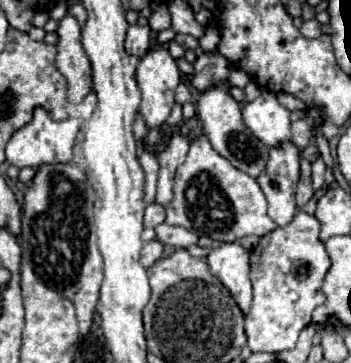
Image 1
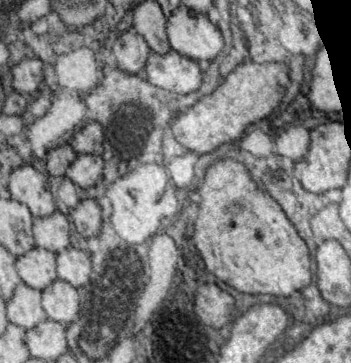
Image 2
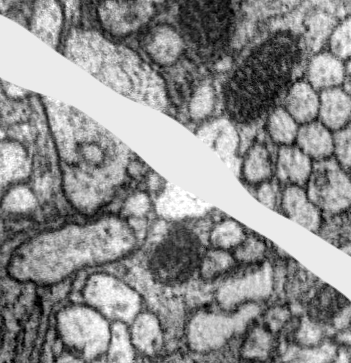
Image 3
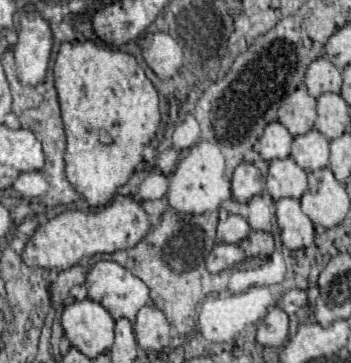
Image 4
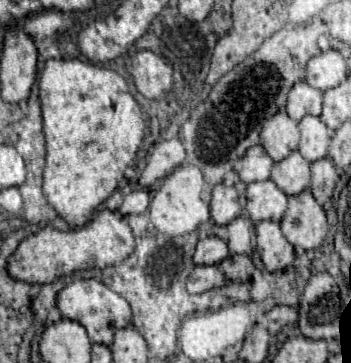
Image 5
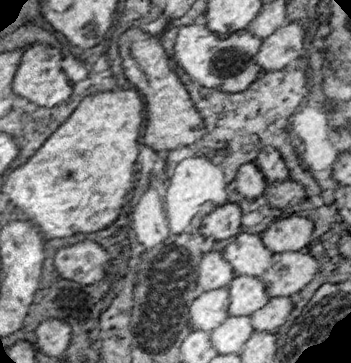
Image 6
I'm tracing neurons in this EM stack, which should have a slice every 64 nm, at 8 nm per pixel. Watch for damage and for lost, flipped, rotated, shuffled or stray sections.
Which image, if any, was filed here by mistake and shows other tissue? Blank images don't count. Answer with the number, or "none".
1

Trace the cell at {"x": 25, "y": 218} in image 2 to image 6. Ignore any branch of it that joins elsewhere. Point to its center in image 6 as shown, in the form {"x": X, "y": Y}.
{"x": 293, "y": 270}

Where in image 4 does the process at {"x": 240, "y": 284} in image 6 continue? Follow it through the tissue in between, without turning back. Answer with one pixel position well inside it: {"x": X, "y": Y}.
{"x": 311, "y": 151}

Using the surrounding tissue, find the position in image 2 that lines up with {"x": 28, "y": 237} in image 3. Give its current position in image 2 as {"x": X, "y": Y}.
{"x": 271, "y": 110}

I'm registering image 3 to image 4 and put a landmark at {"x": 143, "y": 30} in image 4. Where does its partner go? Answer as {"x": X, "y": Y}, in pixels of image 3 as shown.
{"x": 147, "y": 25}

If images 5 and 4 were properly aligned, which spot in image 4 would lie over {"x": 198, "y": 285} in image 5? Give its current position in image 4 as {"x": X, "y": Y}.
{"x": 219, "y": 267}

